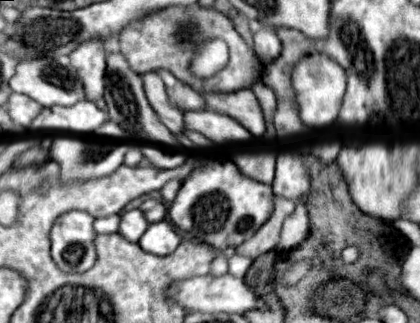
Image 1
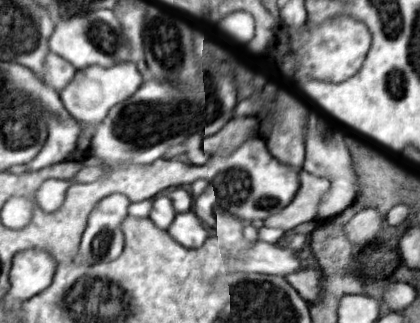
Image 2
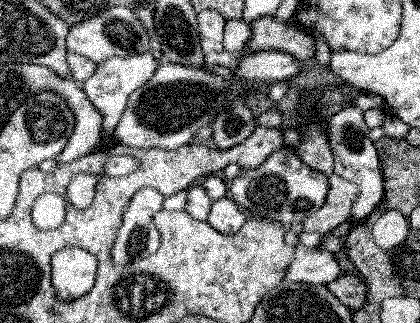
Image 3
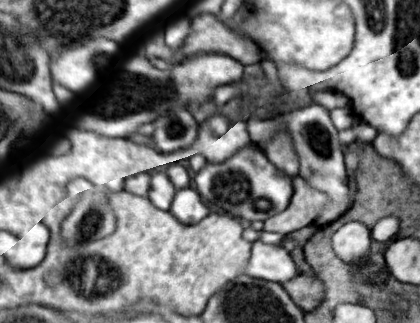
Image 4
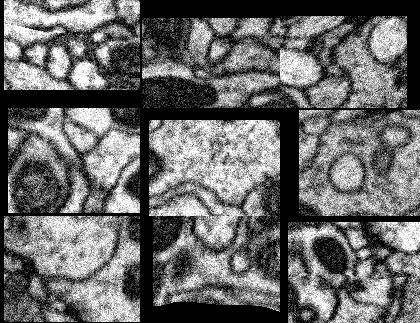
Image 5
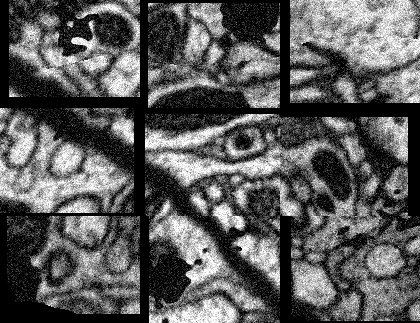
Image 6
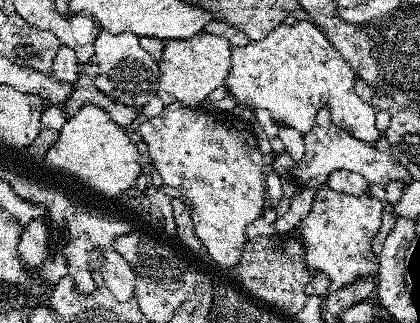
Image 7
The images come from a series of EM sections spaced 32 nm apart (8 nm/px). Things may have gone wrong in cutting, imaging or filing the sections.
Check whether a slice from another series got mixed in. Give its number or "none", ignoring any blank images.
7

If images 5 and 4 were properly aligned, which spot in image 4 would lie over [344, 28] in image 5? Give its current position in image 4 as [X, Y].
[309, 230]

